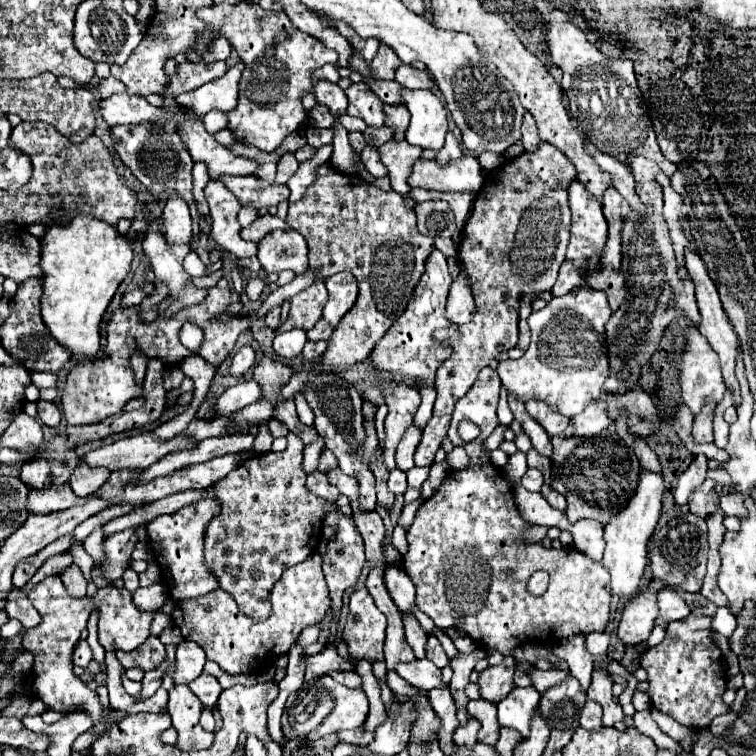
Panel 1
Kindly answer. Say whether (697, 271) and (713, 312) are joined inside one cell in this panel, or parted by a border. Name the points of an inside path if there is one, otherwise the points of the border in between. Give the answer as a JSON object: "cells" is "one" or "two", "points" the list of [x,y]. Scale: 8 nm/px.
{"cells":"one","points":[[704,293]]}

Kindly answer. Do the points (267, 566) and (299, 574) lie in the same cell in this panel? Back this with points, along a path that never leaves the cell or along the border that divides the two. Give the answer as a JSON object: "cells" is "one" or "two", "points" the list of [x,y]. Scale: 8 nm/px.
{"cells":"two","points":[[259,621],[270,616],[270,591],[277,583],[277,580],[281,578],[281,574],[287,568],[300,564],[311,554],[316,553]]}

